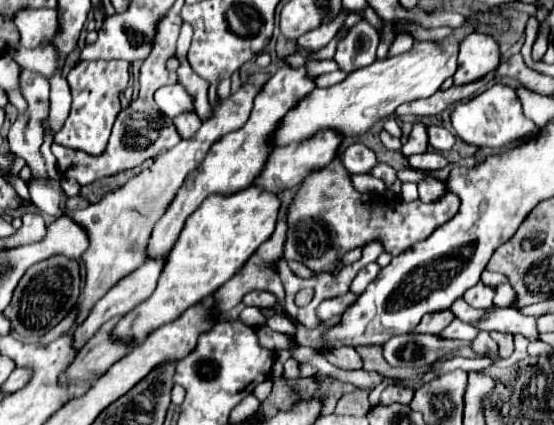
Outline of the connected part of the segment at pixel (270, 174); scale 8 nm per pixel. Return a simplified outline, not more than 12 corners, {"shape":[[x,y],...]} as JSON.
{"shape":[[336,131],[276,147],[254,185],[280,193],[328,165]]}

